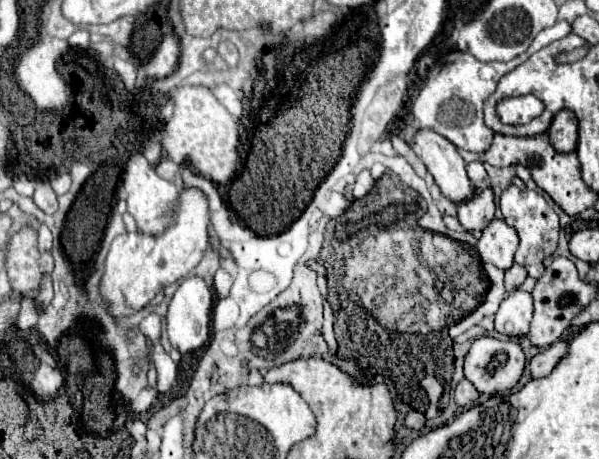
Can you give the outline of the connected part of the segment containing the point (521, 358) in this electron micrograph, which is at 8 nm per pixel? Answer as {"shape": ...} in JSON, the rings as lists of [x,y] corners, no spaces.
{"shape":[[[479,337],[473,341],[467,357],[465,357],[465,377],[477,387],[479,393],[495,395],[505,393],[517,387],[521,373],[525,367],[525,355],[517,341],[513,339],[495,339],[495,337]]]}

